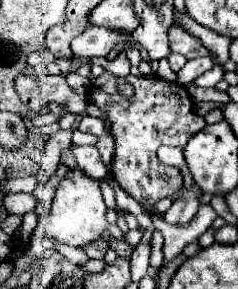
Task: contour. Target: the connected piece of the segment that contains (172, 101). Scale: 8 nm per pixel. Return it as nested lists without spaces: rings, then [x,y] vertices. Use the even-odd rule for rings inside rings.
[[[103,72],[93,80],[89,88],[89,100],[97,104],[111,122],[111,134],[115,140],[113,154],[113,176],[115,180],[129,190],[129,194],[149,208],[149,204],[173,196],[183,186],[183,174],[175,166],[165,166],[157,158],[159,146],[185,148],[187,140],[205,128],[203,116],[199,116],[193,108],[189,92],[185,86],[177,88],[157,76],[127,76],[115,82],[115,76]],[[129,82],[135,90],[131,98],[123,98],[119,94],[119,84]]]

